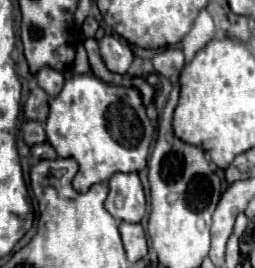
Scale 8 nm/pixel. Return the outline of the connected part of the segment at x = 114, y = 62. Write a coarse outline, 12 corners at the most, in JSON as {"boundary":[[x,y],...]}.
{"boundary":[[114,35],[98,41],[100,57],[114,73],[126,73],[134,55]]}

